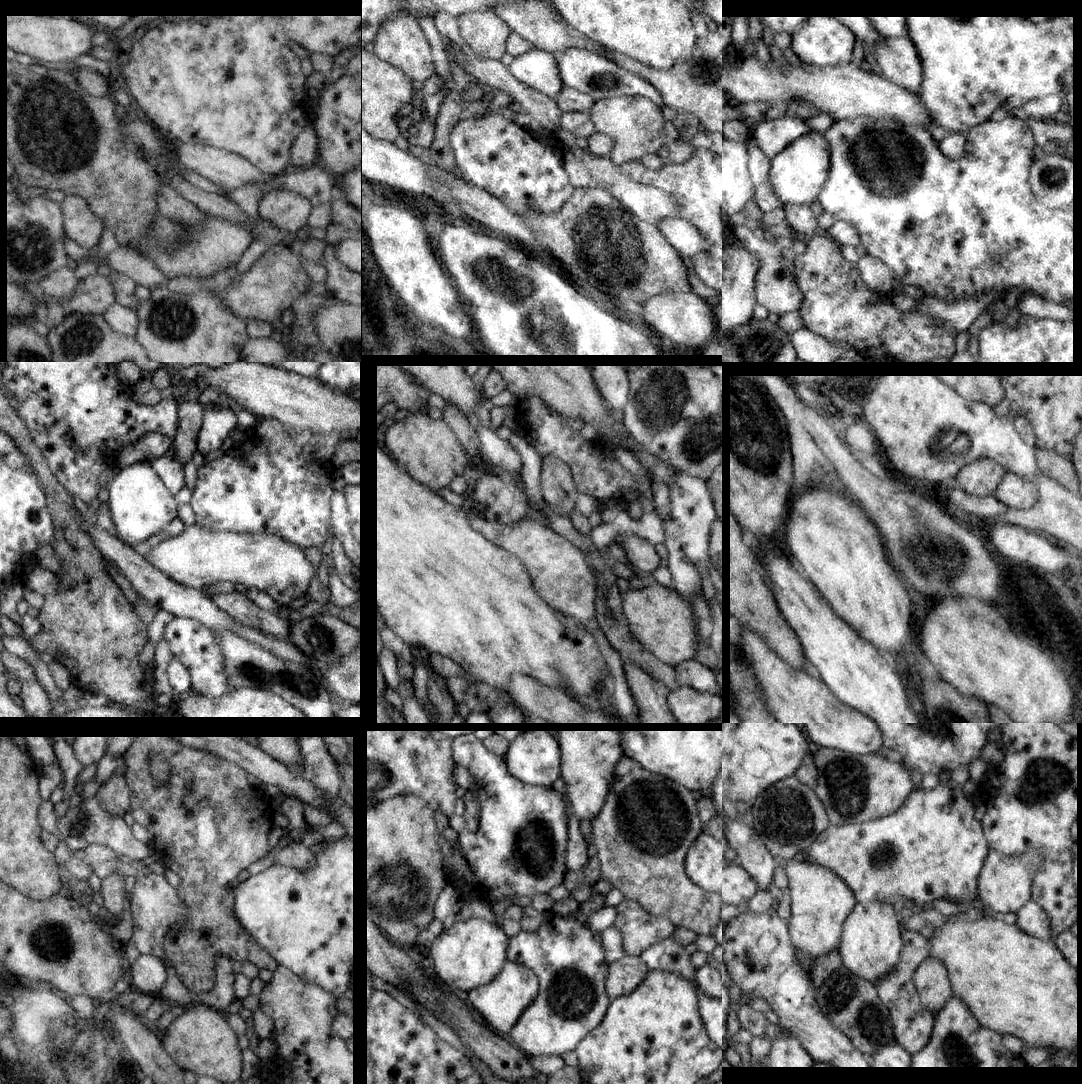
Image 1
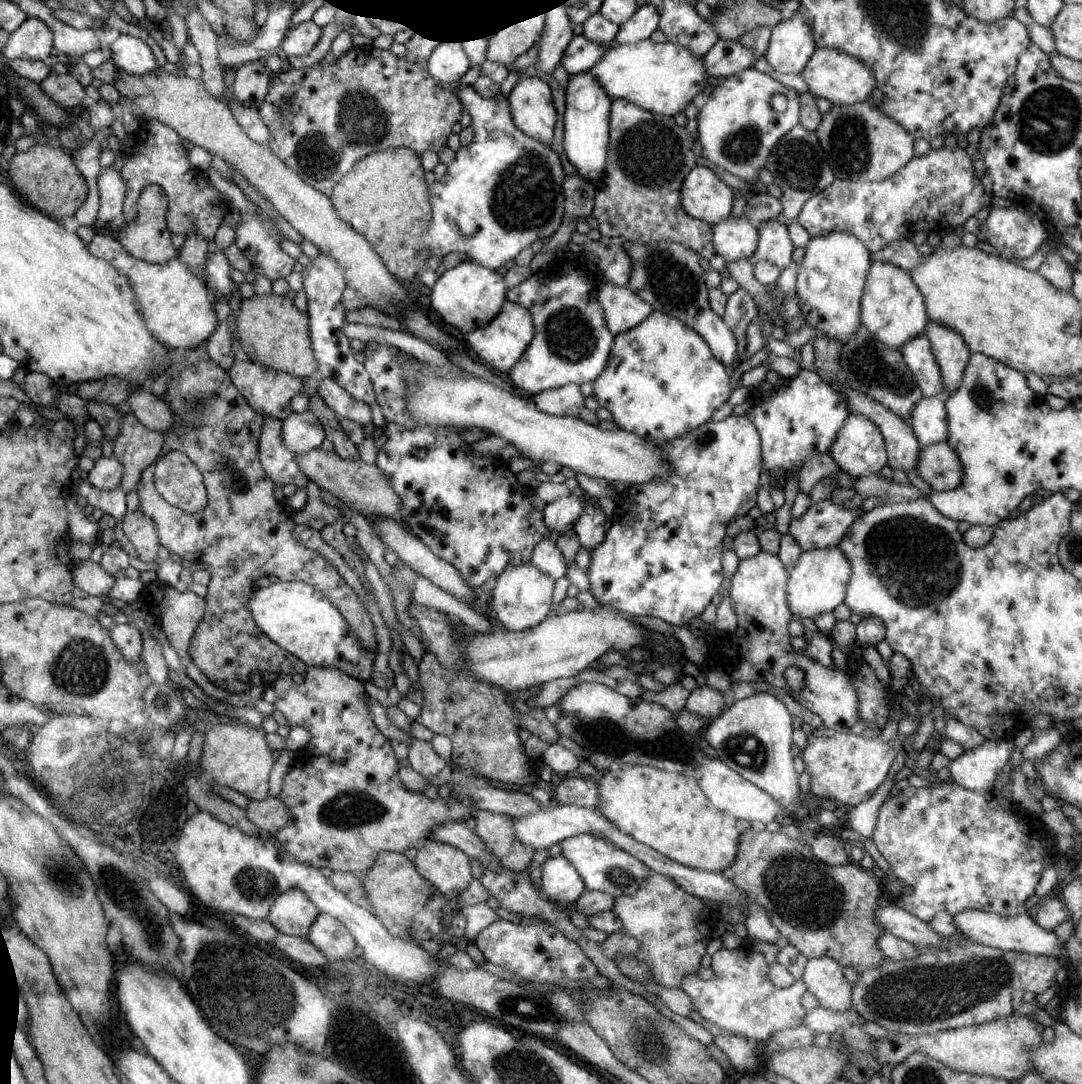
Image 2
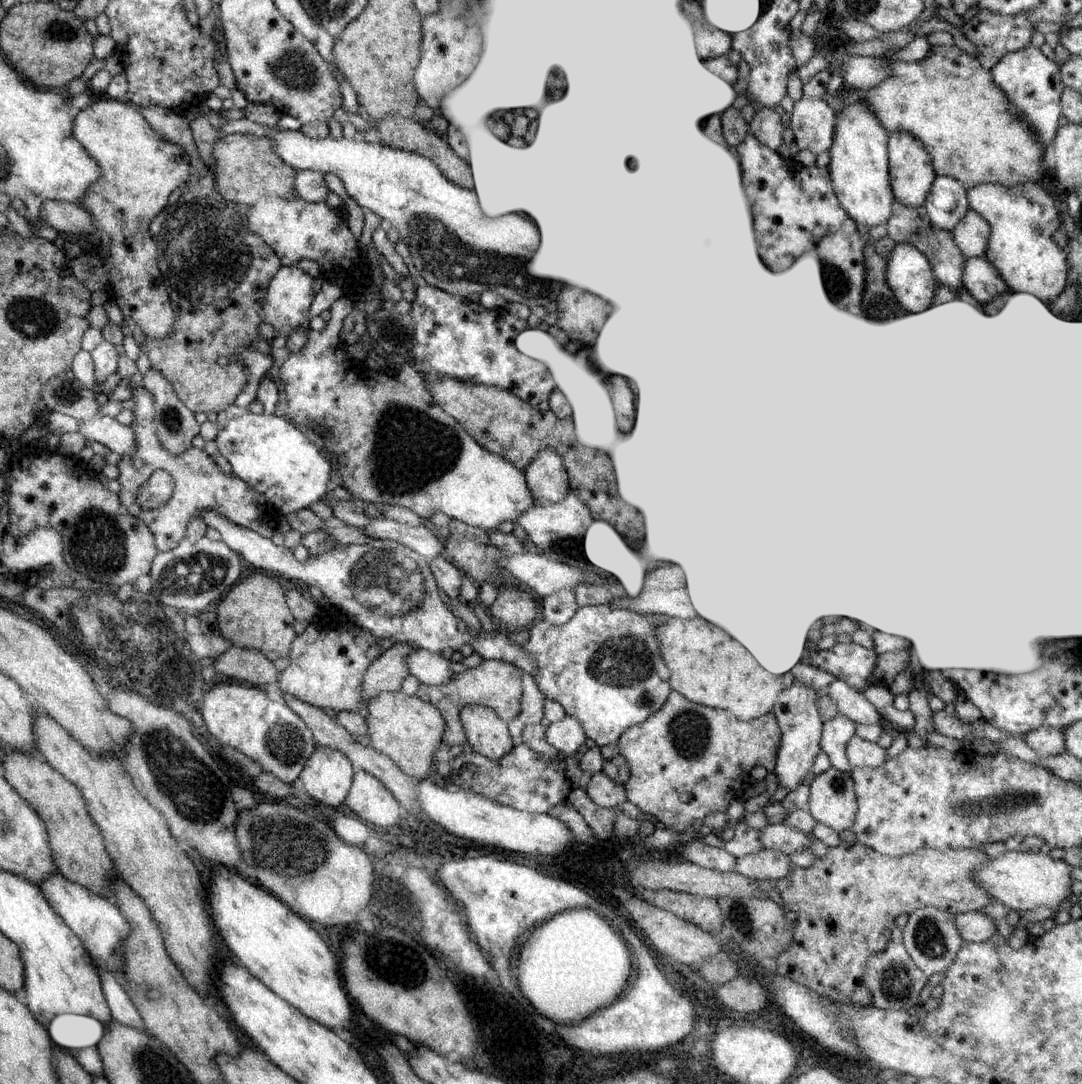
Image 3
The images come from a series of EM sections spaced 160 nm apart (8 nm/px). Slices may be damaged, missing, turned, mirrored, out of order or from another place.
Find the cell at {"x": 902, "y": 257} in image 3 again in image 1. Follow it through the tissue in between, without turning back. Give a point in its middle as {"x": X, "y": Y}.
{"x": 822, "y": 41}

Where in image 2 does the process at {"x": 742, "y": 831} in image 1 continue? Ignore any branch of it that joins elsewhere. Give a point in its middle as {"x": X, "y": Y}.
{"x": 775, "y": 246}

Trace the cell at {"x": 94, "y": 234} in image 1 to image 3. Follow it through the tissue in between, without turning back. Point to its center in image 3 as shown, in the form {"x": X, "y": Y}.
{"x": 832, "y": 802}

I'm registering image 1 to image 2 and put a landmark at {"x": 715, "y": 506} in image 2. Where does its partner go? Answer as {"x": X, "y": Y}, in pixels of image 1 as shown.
{"x": 334, "y": 438}

